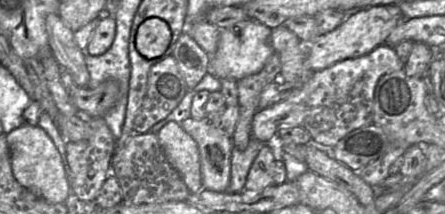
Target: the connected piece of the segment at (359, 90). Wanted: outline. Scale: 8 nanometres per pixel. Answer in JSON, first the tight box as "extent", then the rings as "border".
{"extent":[251,44,405,149],"border":[[[383,44],[366,55],[315,71],[304,80],[296,93],[255,113],[251,127],[252,138],[263,144],[272,143],[281,127],[299,126],[310,133],[314,145],[330,149],[351,131],[372,124],[378,81],[382,76],[399,71],[404,66],[405,61],[396,54],[394,46]]]}

